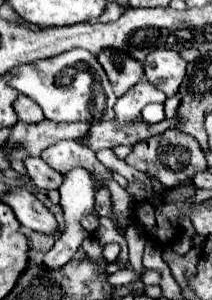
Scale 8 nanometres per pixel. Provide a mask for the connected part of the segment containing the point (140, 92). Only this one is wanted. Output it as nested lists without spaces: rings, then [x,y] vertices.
[[[140,81],[140,85],[136,85],[136,89],[130,89],[126,95],[122,95],[116,105],[114,105],[114,121],[116,127],[124,127],[128,123],[138,121],[142,115],[140,111],[148,105],[148,103],[164,103],[166,95],[160,93],[156,87],[152,87],[148,81]]]

